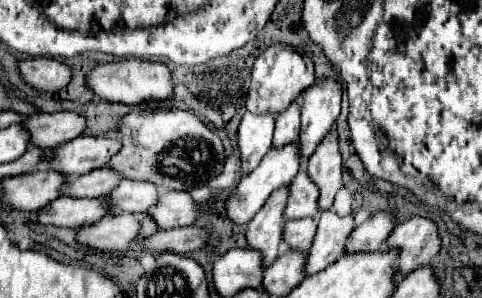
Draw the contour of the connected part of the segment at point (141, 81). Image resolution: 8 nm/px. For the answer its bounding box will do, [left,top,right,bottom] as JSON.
[87,60,173,104]

